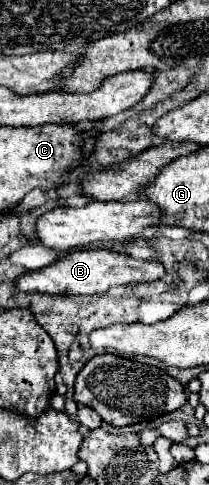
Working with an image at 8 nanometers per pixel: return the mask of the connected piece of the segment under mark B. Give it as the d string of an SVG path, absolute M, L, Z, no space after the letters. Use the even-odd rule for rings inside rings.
M89 249L89 251L69 251L55 265L21 275L17 279L17 289L27 293L49 293L49 295L103 295L111 287L147 283L161 279L163 275L165 267L159 261L133 259L125 253L117 253L111 249Z

